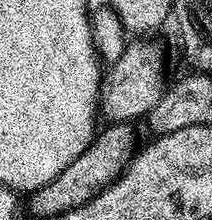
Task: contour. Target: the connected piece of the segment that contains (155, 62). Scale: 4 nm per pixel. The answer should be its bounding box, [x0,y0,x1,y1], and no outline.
[100,37,168,124]

